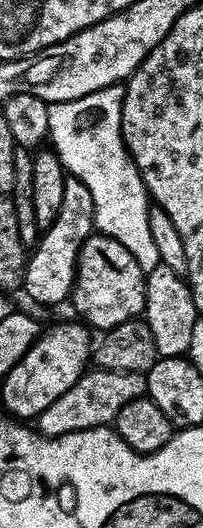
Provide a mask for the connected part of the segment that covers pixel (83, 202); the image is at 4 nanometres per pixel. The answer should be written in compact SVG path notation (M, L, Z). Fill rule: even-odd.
M67 175L64 182L64 199L60 202L60 214L50 228L39 235L26 261L26 273L22 288L38 304L62 304L71 299L76 278L78 255L82 243L95 231L92 194L88 186L74 176Z

